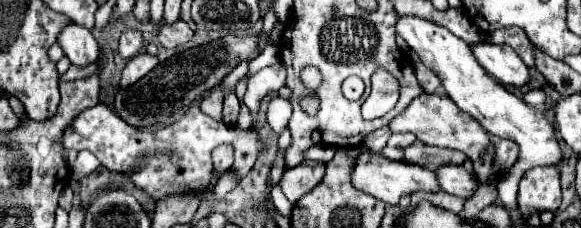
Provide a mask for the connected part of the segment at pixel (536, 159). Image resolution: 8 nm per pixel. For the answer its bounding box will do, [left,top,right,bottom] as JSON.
[396,16,562,212]

